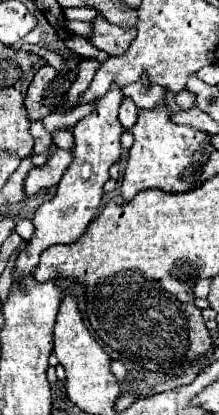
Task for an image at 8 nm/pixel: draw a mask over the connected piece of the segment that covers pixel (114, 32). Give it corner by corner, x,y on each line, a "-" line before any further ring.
96,17
94,21
94,35
90,39
90,43
102,51
106,51
108,55
122,55
130,43
136,37
136,29
124,29
118,25
110,25
104,17

